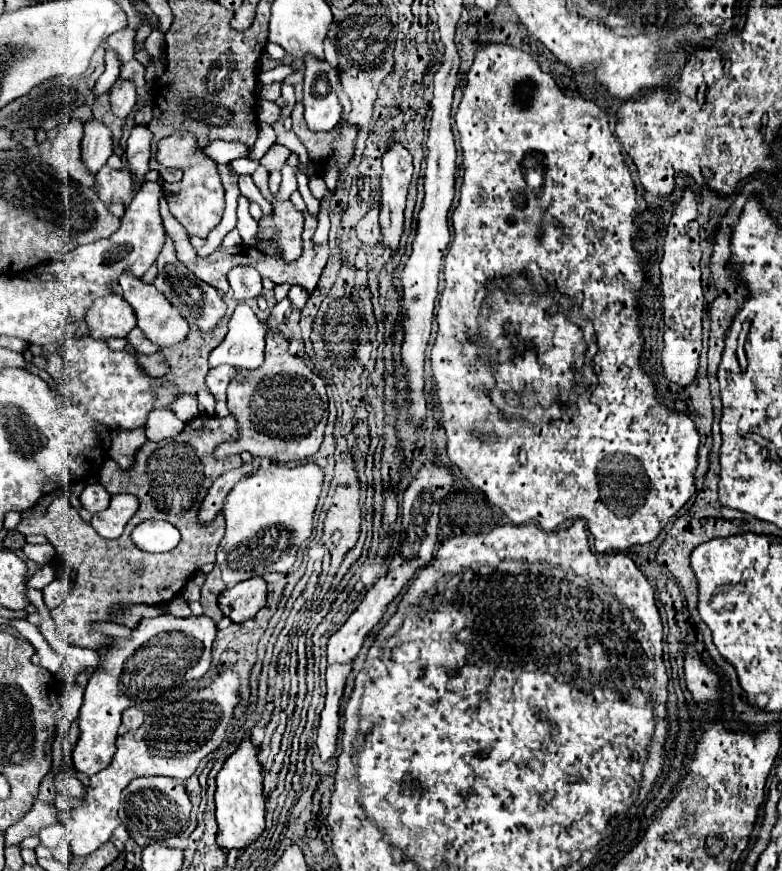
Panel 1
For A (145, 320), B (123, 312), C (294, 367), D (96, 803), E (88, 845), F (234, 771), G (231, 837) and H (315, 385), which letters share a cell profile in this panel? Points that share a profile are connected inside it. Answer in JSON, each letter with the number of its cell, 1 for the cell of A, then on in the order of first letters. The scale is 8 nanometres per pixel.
{"A":1,"B":2,"C":3,"D":4,"E":4,"F":5,"G":5,"H":3}

